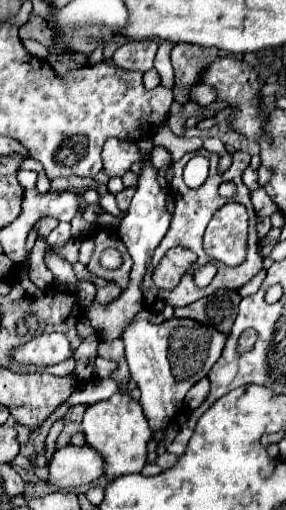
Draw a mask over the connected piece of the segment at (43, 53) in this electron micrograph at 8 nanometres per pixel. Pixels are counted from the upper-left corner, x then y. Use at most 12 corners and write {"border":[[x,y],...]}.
{"border":[[35,40],[22,41],[29,54],[46,59],[48,51]]}

